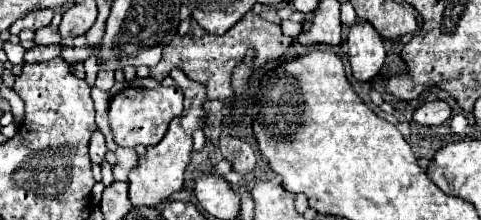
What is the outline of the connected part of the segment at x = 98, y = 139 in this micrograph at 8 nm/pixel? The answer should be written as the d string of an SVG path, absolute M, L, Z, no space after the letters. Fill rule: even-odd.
M97 130L91 138L91 144L89 144L89 154L91 154L91 162L93 164L101 164L105 160L105 152L107 152L107 146L105 146L105 138L103 134Z

